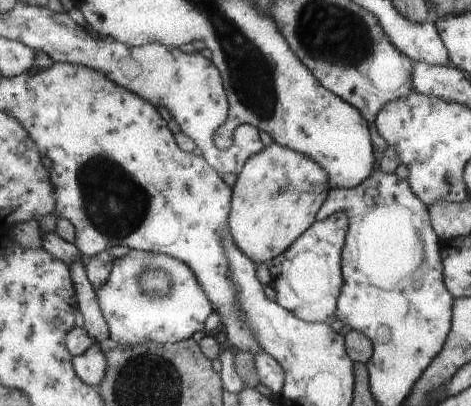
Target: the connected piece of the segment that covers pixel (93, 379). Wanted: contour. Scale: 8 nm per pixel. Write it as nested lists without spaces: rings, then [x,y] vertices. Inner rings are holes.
[[[98,344],[84,355],[75,356],[74,365],[83,382],[97,389],[106,381],[110,367],[105,353]]]

